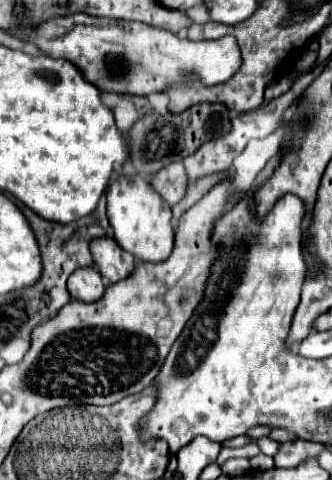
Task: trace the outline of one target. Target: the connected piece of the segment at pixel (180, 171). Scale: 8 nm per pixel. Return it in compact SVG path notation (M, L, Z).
M175 162L161 168L151 180L151 184L167 200L167 204L171 206L177 204L185 196L185 188L187 188L187 176L185 176L183 164Z

